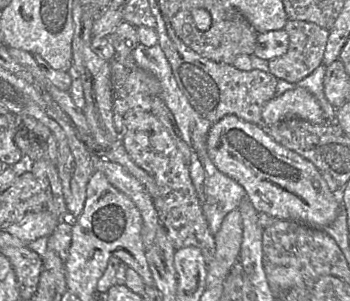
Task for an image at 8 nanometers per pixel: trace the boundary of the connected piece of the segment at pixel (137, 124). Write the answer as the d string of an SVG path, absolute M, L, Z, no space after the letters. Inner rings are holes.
M130 110L123 116L123 122L125 131L120 139L131 159L151 176L145 189L152 198L160 225L167 231L176 250L187 247L198 248L209 266L216 251L214 235L201 209L182 152L164 125L149 111Z

